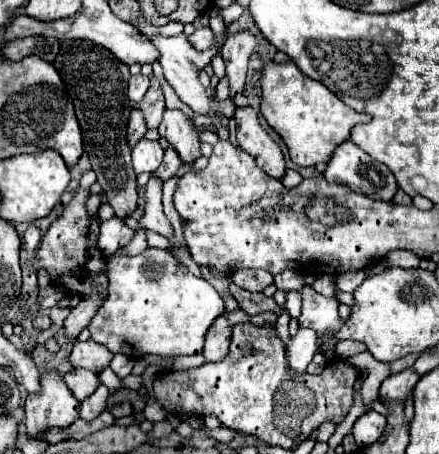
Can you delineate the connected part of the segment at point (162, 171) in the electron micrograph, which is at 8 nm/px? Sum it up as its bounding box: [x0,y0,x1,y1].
[154,146,180,180]

